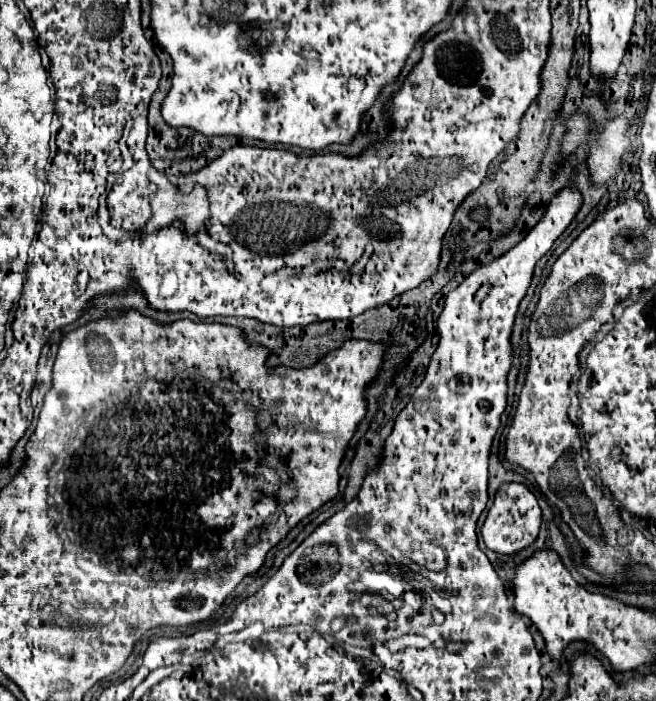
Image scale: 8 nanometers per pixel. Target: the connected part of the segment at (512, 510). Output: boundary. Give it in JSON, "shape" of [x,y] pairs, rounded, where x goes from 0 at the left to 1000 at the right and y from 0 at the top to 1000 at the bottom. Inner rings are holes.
{"shape":[[[767,689],[755,703],[755,715],[733,752],[733,763],[748,786],[782,792],[819,769],[822,749],[825,749],[825,726],[819,709],[803,698],[803,692]]]}

